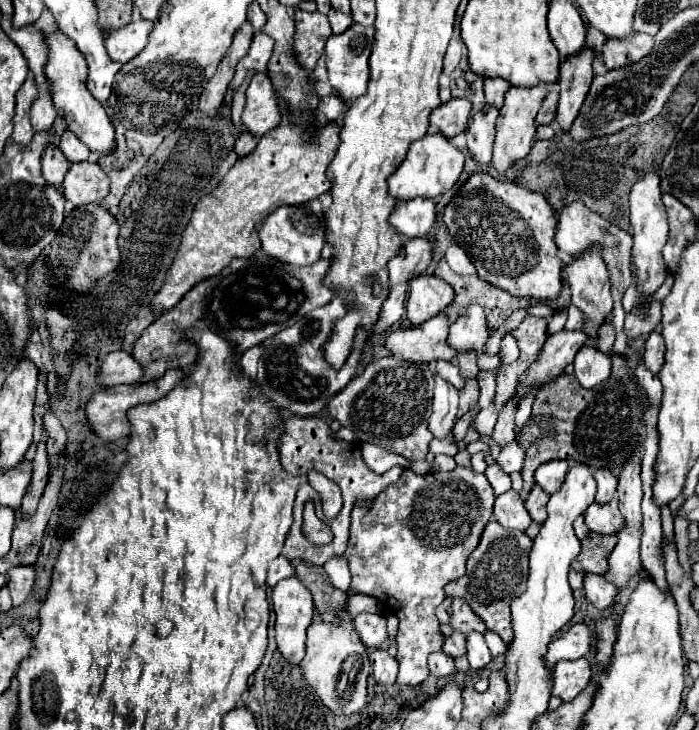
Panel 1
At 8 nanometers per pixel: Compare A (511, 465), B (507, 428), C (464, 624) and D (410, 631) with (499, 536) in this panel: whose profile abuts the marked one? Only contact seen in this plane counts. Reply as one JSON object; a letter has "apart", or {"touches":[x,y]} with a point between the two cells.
{"A":"apart","B":"apart","C":{"touches":[472,610]},"D":{"touches":[466,560]}}

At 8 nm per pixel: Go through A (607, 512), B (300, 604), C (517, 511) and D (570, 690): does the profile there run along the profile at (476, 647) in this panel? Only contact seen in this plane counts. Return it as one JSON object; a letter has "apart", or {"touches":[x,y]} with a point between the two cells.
{"A":"apart","B":"apart","C":"apart","D":"apart"}

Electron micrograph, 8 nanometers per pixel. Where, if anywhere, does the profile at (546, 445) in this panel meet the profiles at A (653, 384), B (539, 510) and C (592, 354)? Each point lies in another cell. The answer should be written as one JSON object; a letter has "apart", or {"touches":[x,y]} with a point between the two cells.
{"A":{"touches":[645,394]},"B":{"touches":[529,492]},"C":{"touches":[599,383]}}

